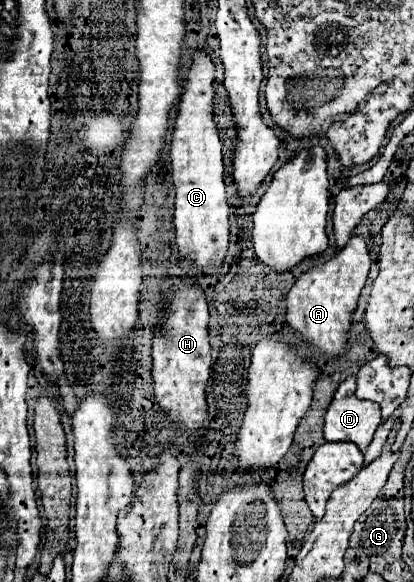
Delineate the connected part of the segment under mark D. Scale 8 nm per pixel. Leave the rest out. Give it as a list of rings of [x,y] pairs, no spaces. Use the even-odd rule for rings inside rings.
[[[356,377],[340,383],[334,399],[326,411],[324,439],[326,441],[352,441],[364,451],[372,441],[376,427],[382,423],[380,405],[356,399]]]

